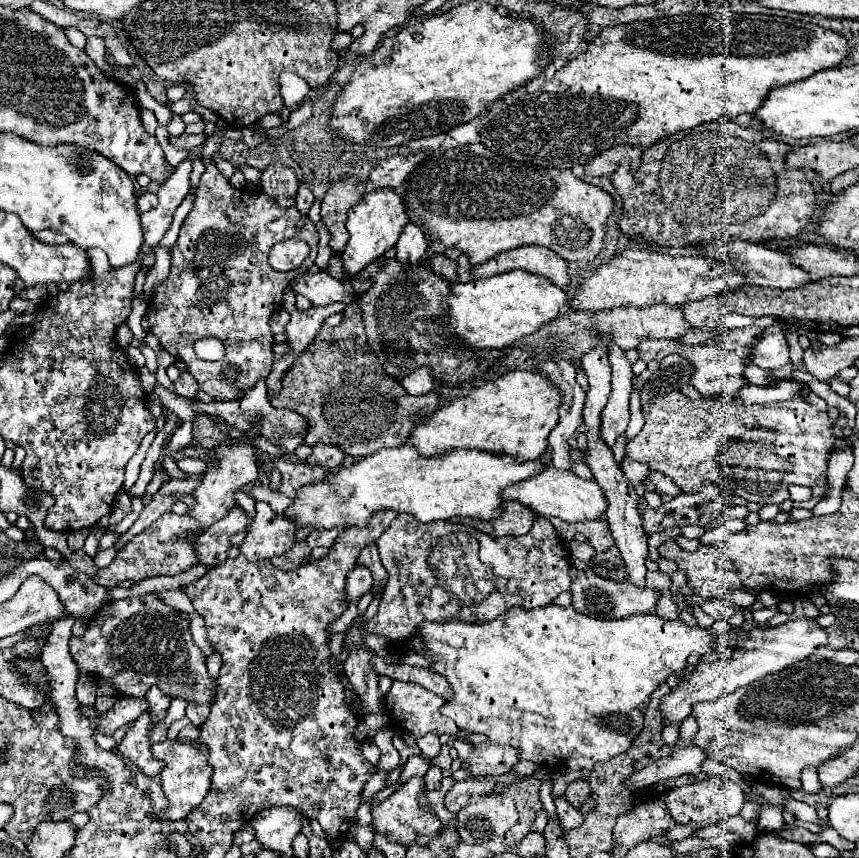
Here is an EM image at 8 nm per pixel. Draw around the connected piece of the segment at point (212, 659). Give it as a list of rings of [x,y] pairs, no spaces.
[[[211,653],[209,657],[207,657],[207,673],[209,673],[209,677],[211,679],[217,679],[217,675],[219,675],[219,669],[221,669],[221,657],[217,655],[217,653]]]

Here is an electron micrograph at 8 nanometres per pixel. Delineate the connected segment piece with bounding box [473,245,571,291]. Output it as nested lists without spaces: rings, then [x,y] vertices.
[[[537,245],[517,247],[513,251],[505,251],[501,255],[495,255],[487,263],[477,265],[473,269],[473,277],[475,279],[493,277],[499,273],[509,273],[509,271],[519,269],[519,267],[551,279],[557,287],[561,287],[565,291],[569,289],[571,275],[569,275],[567,261],[563,261],[555,251],[545,249],[545,247],[537,247]]]

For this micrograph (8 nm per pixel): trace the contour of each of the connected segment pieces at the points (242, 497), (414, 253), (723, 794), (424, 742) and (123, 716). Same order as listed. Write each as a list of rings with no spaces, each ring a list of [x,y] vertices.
[[[239,489],[234,493],[234,499],[237,505],[243,507],[249,515],[251,521],[255,516],[255,501],[251,499],[243,490]]]
[[[407,223],[401,231],[401,237],[399,237],[395,249],[397,249],[395,257],[401,263],[411,265],[411,267],[417,265],[427,251],[427,241],[425,241],[423,231],[415,223]]]
[[[711,775],[711,777],[705,777],[703,781],[675,787],[673,791],[669,791],[663,797],[663,801],[667,803],[671,815],[677,819],[677,823],[681,823],[681,825],[697,823],[697,827],[705,827],[709,823],[717,823],[721,819],[737,815],[745,803],[745,795],[737,783],[727,781],[719,775]]]
[[[429,731],[427,735],[423,735],[421,739],[417,739],[419,749],[429,755],[429,757],[437,757],[441,751],[441,741],[439,741],[439,733],[437,731]]]
[[[119,697],[115,701],[115,705],[105,711],[103,715],[97,713],[95,705],[81,705],[81,715],[93,723],[95,731],[103,733],[103,735],[113,735],[113,731],[117,731],[121,726],[128,724],[132,720],[138,719],[138,717],[149,707],[145,703],[147,699],[135,699],[135,697]]]

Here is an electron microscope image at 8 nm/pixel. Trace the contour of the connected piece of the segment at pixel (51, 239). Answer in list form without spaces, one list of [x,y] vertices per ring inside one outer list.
[[[39,231],[39,233],[33,233],[33,237],[39,239],[41,243],[47,243],[47,245],[65,245],[65,243],[69,243],[69,239],[65,239],[65,235],[55,233],[55,231]]]

